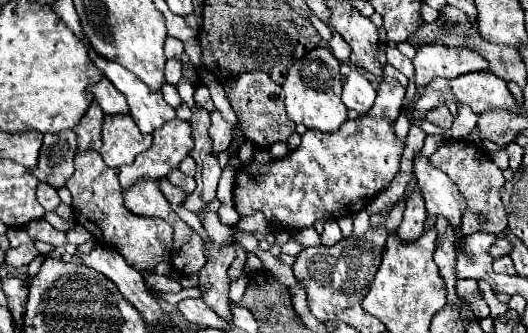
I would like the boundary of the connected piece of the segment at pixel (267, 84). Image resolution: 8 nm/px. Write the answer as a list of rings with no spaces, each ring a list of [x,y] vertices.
[[[262,70],[240,74],[232,86],[232,92],[228,94],[228,100],[240,118],[244,136],[262,148],[280,140],[288,140],[288,136],[294,132],[294,122],[288,118],[284,108],[282,86],[272,82],[272,78]]]

